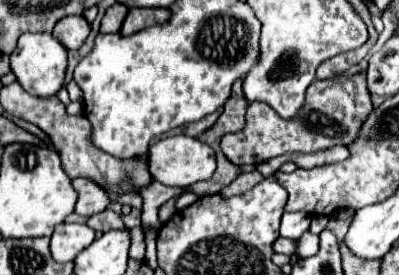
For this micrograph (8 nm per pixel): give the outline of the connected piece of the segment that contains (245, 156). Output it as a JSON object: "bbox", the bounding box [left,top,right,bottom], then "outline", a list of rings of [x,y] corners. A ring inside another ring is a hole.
{"bbox":[222,72,372,164],"outline":[[[366,72],[352,76],[336,76],[330,80],[314,80],[306,90],[304,108],[298,118],[278,118],[266,102],[252,102],[246,112],[246,126],[240,132],[222,136],[222,152],[232,164],[260,164],[286,152],[318,152],[336,144],[350,144],[360,124],[372,110],[370,92],[366,88]]]}

